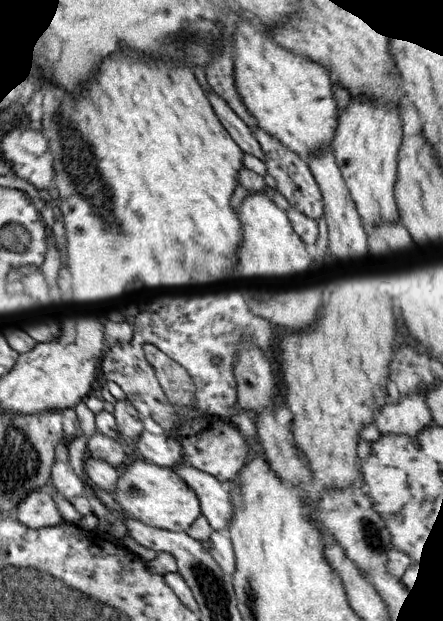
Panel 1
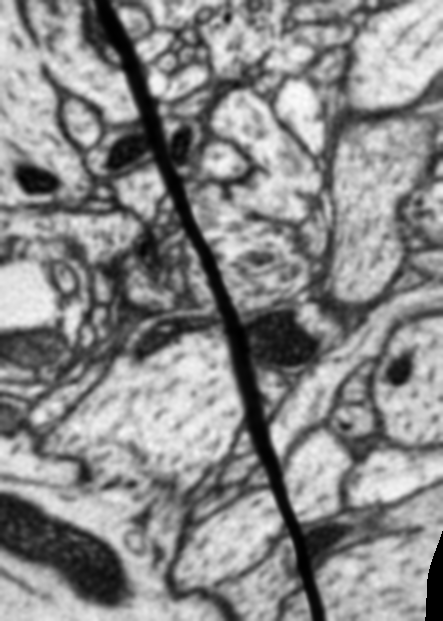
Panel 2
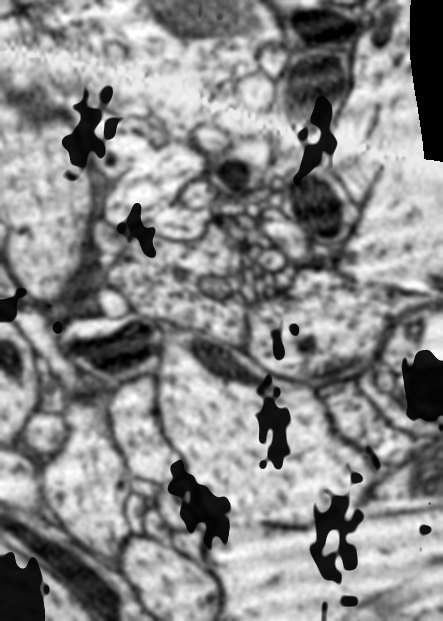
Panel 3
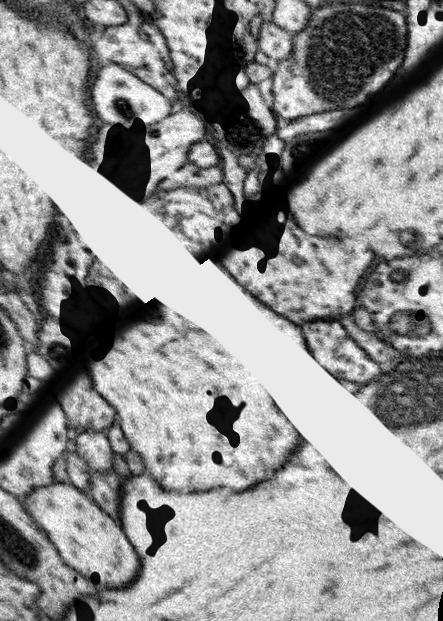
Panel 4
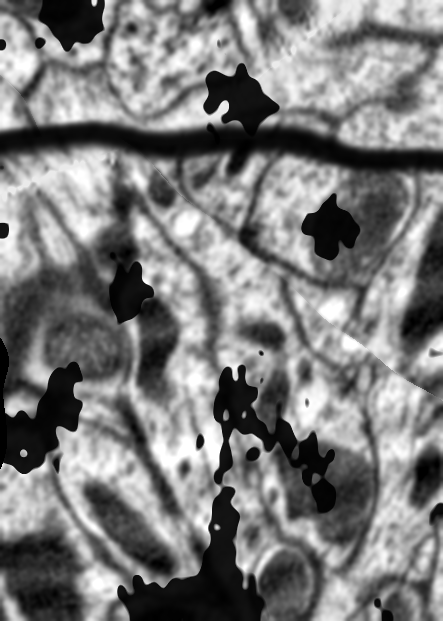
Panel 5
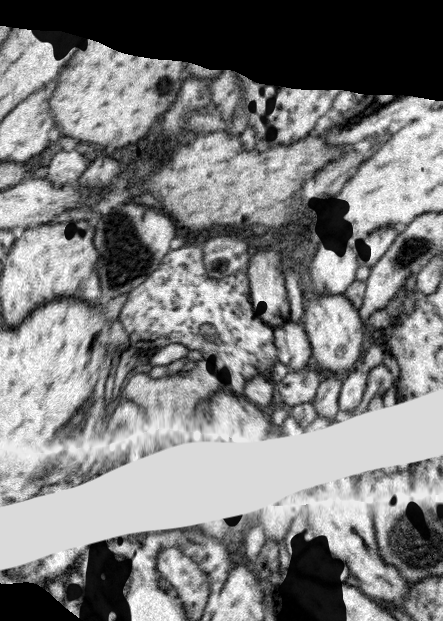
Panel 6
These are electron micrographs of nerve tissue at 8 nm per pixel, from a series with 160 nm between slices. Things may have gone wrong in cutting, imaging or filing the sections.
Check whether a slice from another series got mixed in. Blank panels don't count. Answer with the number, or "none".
5

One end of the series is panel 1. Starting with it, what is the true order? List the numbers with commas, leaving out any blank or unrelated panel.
1, 6, 2, 3, 4

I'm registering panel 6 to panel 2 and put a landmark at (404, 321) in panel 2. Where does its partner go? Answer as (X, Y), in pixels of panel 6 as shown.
(188, 107)

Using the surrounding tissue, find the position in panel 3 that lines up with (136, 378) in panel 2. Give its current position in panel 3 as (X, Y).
(316, 440)

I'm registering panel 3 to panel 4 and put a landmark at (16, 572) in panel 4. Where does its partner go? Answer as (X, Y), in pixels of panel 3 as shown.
(84, 612)

